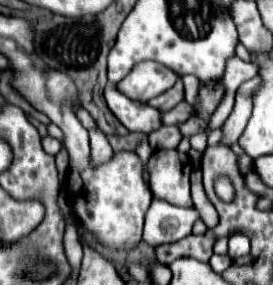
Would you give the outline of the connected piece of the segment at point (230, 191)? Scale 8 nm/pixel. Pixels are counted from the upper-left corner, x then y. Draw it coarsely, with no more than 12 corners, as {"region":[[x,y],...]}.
{"region":[[226,175],[214,181],[222,201],[234,199],[234,185]]}

